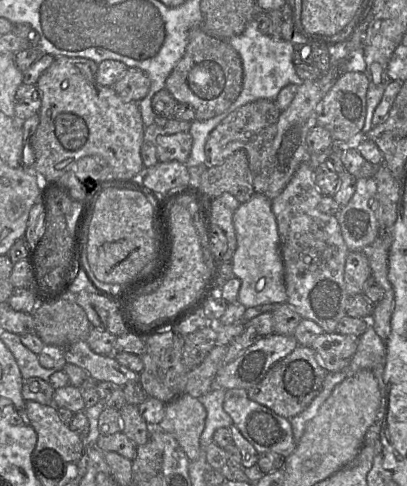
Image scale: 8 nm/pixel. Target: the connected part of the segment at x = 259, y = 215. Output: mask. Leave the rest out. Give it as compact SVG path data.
M256 194L233 211L237 247L231 260L233 274L241 282L237 301L245 308L262 304L286 303L287 292L280 241L271 200Z

